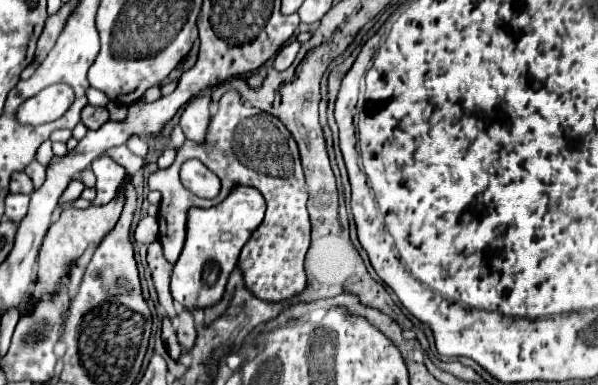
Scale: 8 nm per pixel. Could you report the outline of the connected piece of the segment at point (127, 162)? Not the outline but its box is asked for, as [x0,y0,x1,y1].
[107,145,145,175]

